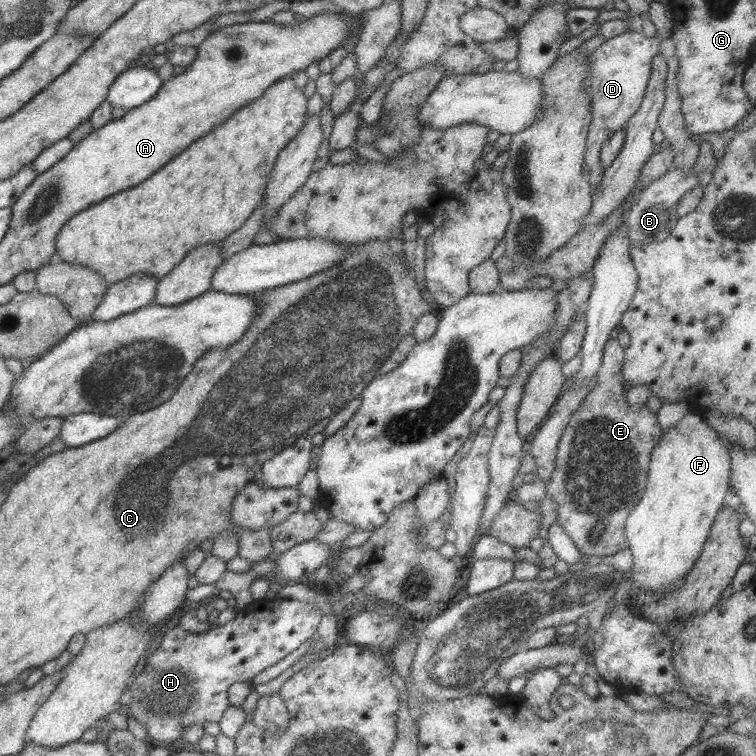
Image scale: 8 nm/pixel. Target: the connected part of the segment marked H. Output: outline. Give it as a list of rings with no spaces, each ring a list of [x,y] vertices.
[[[275,597],[252,599],[245,608],[237,611],[232,620],[204,633],[196,634],[179,625],[174,626],[165,632],[140,674],[127,684],[119,702],[129,708],[126,716],[132,716],[146,728],[151,746],[168,746],[180,738],[183,728],[187,726],[218,722],[230,704],[226,699],[227,687],[233,682],[250,681],[261,670],[273,666],[303,642],[313,638],[321,616],[321,611],[315,606]]]

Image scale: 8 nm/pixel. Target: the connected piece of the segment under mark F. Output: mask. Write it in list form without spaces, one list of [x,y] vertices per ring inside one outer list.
[[[685,414],[657,440],[649,457],[643,498],[629,511],[625,523],[627,550],[633,558],[632,594],[643,588],[660,597],[686,577],[729,490],[729,462],[726,441],[695,414]]]

